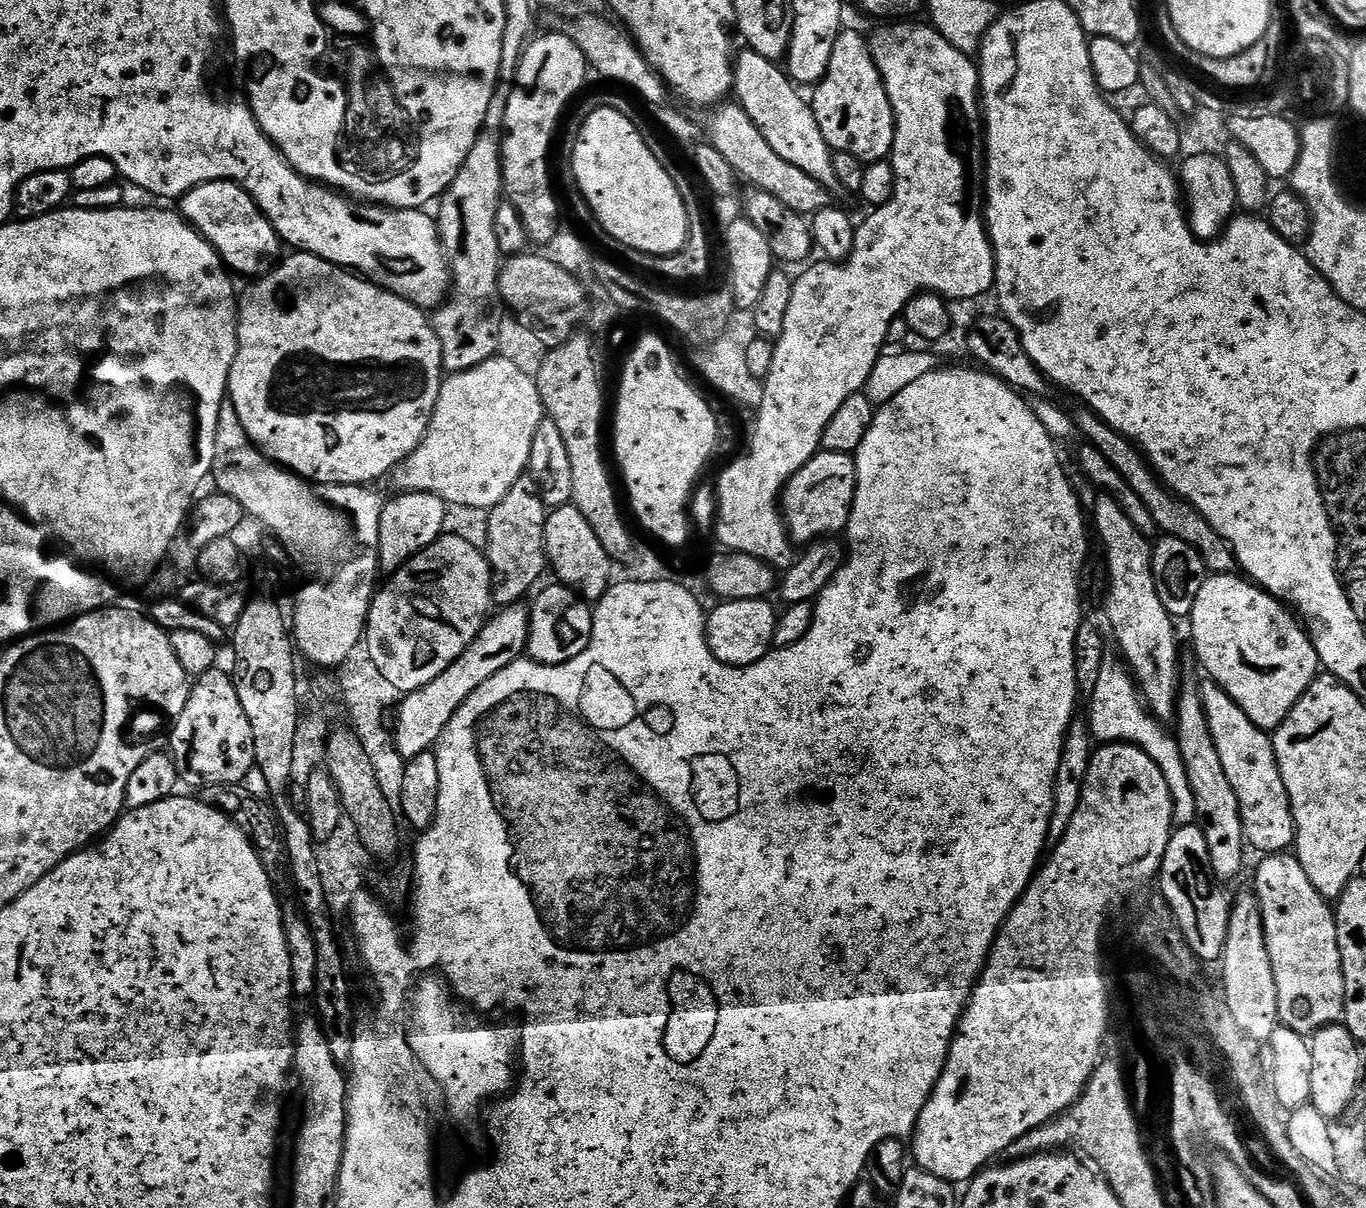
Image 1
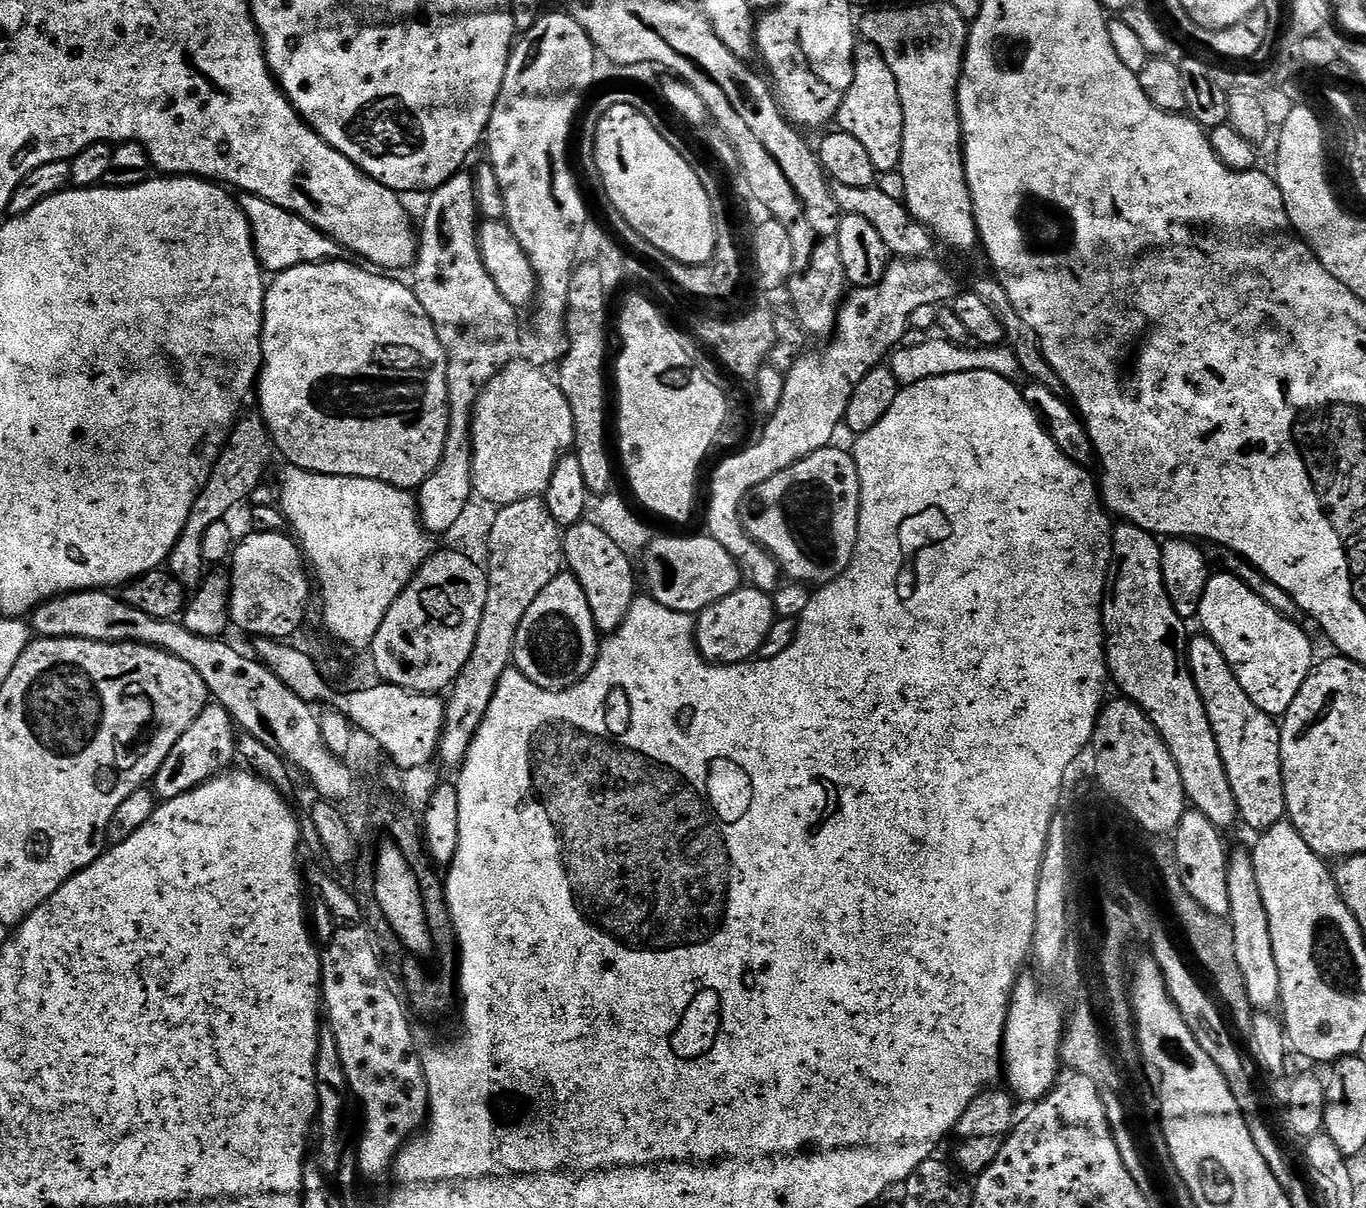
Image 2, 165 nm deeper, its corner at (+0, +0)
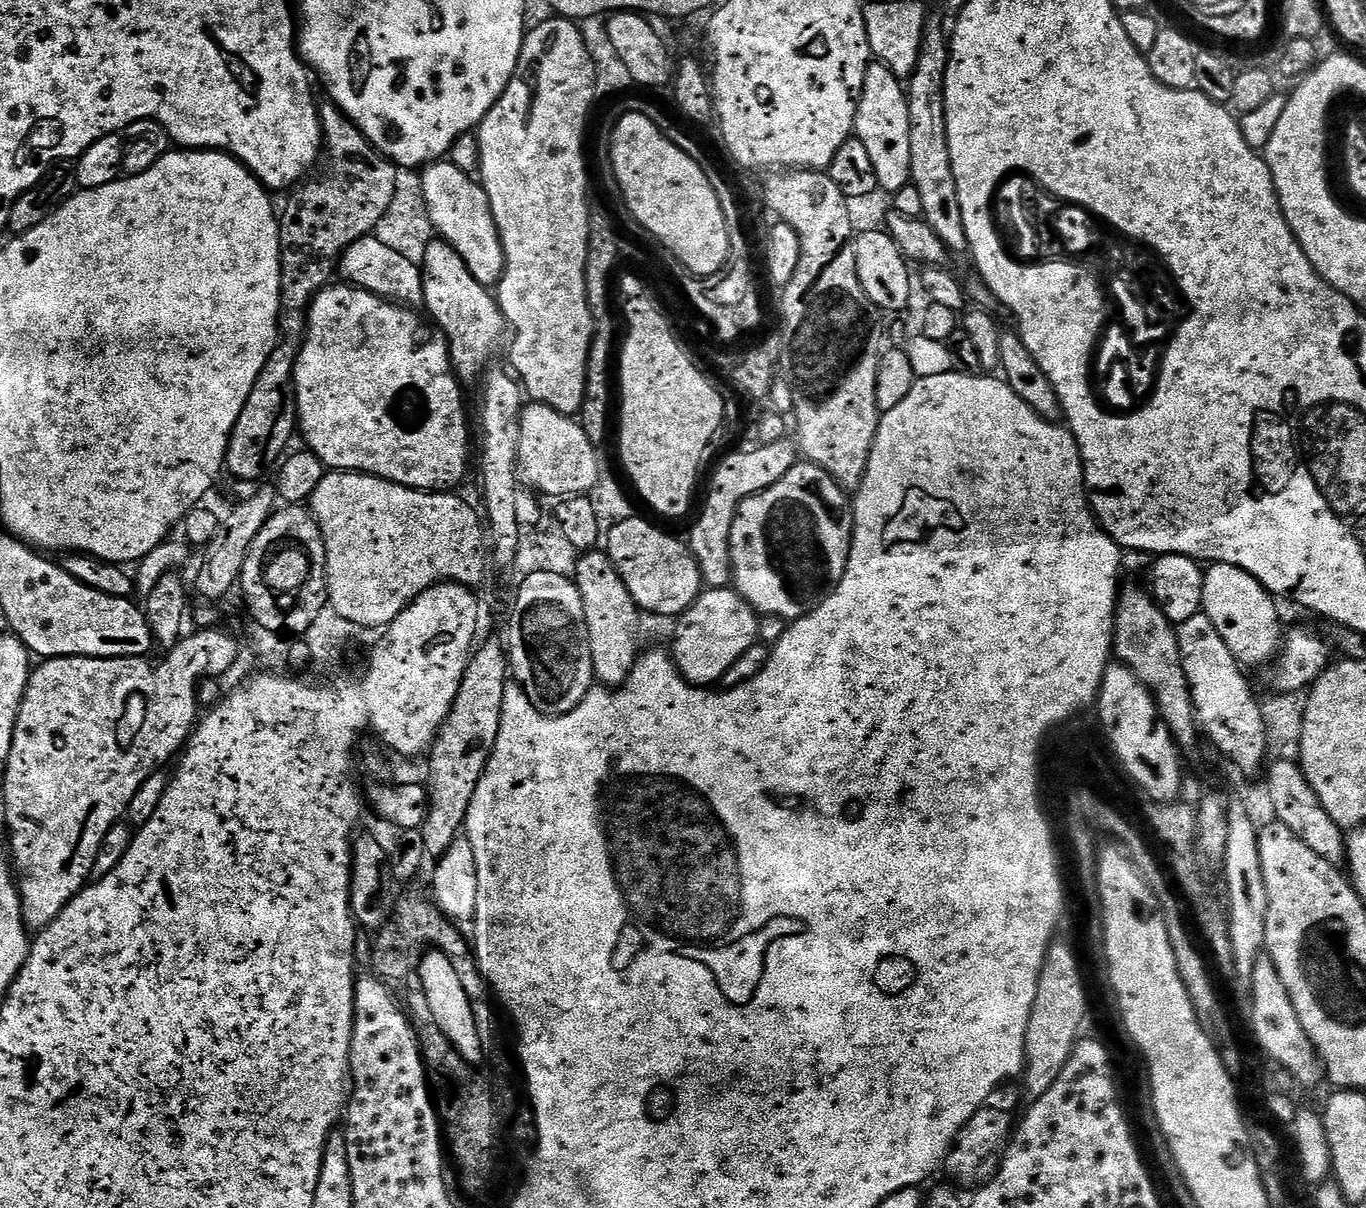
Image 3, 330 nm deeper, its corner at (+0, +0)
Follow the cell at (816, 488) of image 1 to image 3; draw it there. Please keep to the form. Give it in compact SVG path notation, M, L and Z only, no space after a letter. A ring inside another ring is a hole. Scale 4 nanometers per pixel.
M797 462L774 486L746 497L736 507L730 530L734 591L760 616L778 614L789 622L801 620L829 596L848 565L852 549L852 504L840 483L817 464Z

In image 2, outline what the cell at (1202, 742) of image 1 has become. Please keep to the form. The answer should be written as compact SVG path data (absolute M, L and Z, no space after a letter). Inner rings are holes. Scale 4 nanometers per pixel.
M1251 851L1232 852L1228 857L1226 890L1230 890L1230 910L1226 920L1234 934L1235 957L1246 980L1246 992L1253 1009L1272 1010L1280 1002L1278 962L1274 962L1274 942L1270 942L1270 918L1266 918L1266 906L1262 906L1262 890L1258 890L1258 874L1254 874Z

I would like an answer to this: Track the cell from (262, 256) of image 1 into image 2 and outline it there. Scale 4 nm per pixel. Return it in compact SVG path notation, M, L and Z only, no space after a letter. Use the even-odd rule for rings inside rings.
M244 194L239 197L239 202L248 219L252 231L252 244L265 273L275 274L290 270L299 264L317 264L323 260L341 259L340 243L310 222L306 222L301 216L282 210L282 206L274 206L274 202L266 202L266 198L261 196Z

